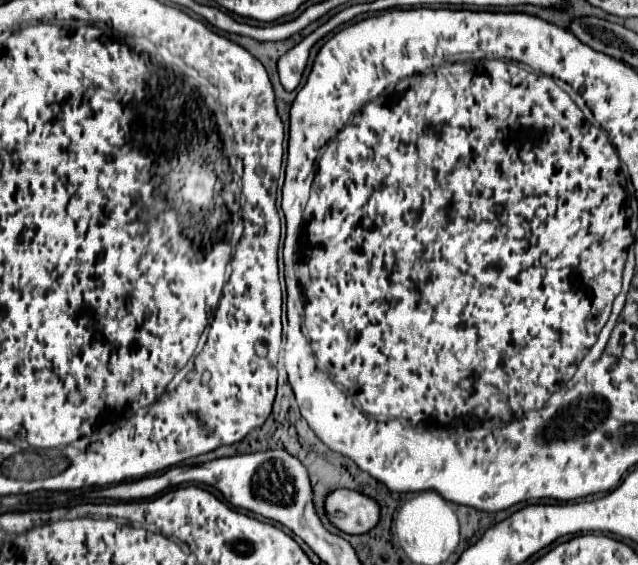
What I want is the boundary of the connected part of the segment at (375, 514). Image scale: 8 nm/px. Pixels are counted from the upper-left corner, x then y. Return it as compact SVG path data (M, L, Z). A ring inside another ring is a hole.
M334 489L324 499L328 521L348 535L368 533L380 519L380 507L374 499L350 489Z

